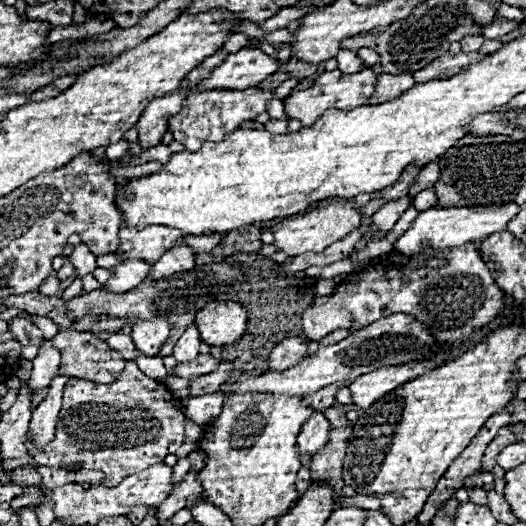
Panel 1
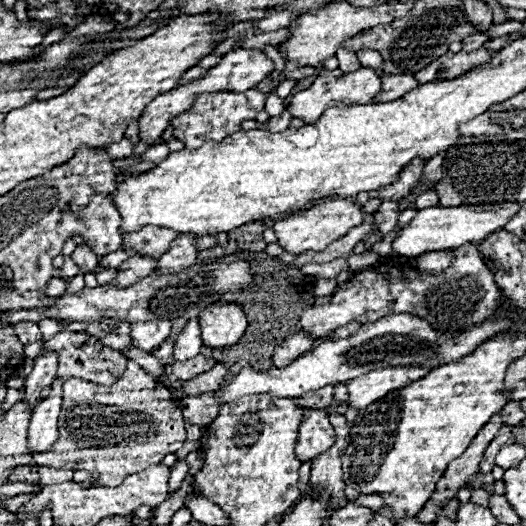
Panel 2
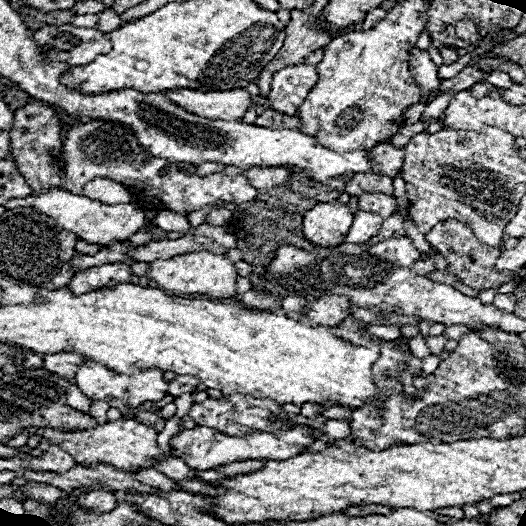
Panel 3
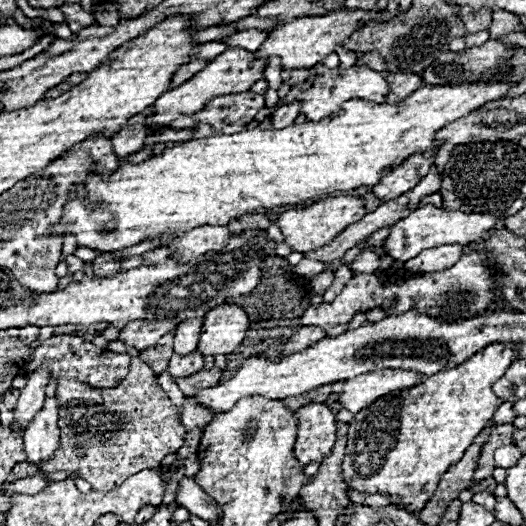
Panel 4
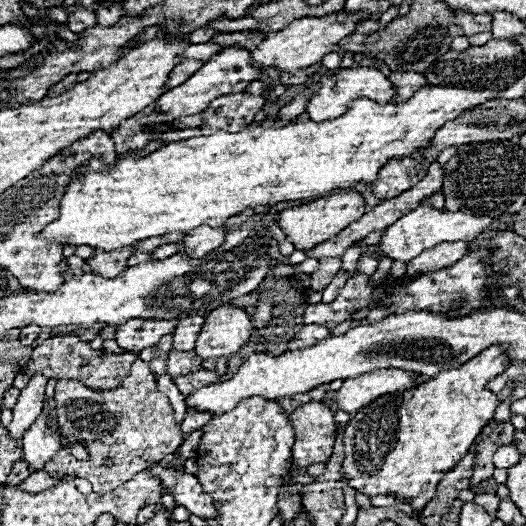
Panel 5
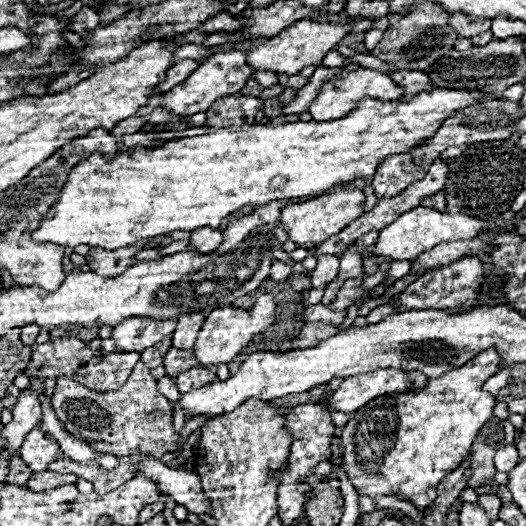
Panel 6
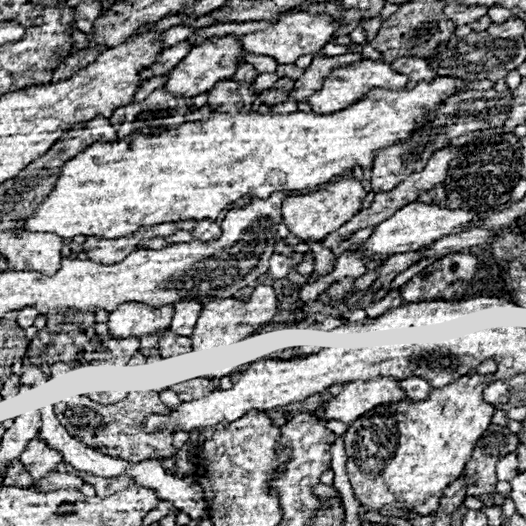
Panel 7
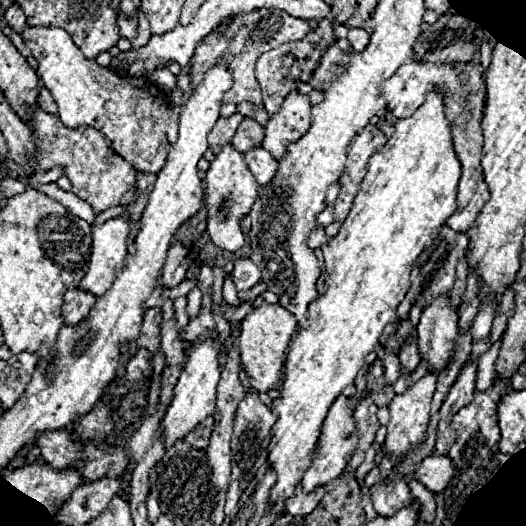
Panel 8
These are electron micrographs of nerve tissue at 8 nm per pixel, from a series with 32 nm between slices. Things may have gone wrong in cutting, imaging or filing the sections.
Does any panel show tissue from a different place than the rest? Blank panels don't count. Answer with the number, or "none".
none

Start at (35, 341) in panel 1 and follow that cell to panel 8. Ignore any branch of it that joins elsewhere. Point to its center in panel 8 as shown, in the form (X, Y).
(358, 39)

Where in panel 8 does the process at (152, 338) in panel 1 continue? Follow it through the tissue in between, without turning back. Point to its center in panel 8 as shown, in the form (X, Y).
(291, 119)

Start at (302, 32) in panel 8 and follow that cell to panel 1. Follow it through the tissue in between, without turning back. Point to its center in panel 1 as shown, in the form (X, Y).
(135, 411)

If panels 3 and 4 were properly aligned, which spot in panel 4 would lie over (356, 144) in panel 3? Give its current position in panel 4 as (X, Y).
(231, 411)

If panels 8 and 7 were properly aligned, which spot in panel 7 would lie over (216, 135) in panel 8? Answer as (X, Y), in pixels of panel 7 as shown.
(195, 391)

